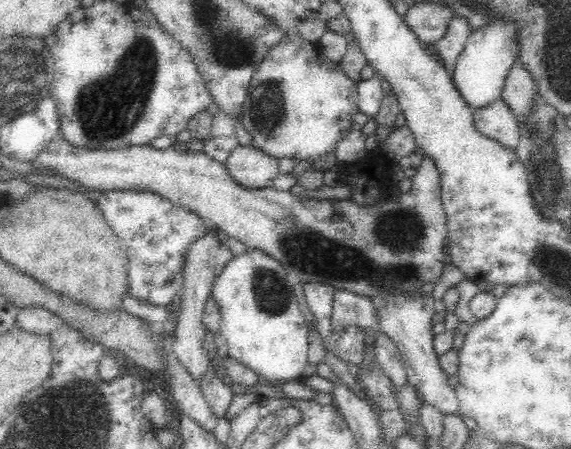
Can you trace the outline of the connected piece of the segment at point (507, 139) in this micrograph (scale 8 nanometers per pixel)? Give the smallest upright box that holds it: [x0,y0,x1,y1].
[473,97,519,150]

